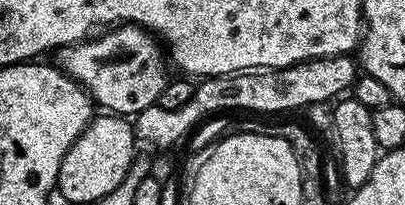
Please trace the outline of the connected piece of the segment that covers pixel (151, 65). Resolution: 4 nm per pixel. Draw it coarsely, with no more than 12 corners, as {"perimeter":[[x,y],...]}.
{"perimeter":[[118,24],[59,48],[55,64],[98,109],[160,101],[167,60],[152,32]]}

